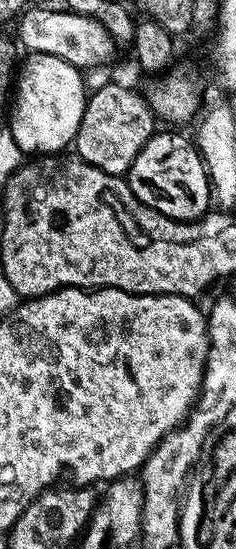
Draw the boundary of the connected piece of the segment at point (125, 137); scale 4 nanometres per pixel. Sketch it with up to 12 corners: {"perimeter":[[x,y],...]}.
{"perimeter":[[111,82],[89,93],[72,148],[125,177],[156,131],[145,95]]}

